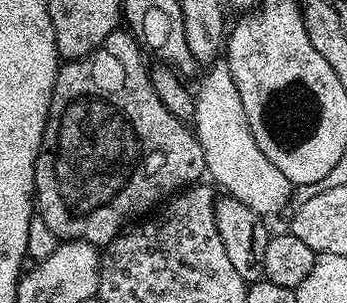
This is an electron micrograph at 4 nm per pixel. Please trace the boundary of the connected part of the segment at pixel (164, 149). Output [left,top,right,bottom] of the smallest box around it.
[33,28,206,248]

